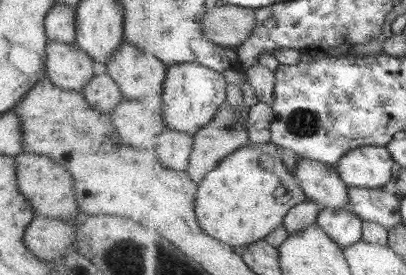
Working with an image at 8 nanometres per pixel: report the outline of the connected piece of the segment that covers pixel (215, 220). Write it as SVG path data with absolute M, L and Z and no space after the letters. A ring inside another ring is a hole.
M272 141L263 145L249 143L225 157L198 184L196 213L201 229L237 251L264 240L284 224L293 206L309 198L300 183L279 155L279 146Z

